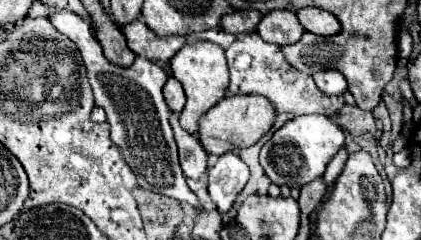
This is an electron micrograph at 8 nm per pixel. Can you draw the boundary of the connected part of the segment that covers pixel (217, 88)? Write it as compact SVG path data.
M197 41L193 45L185 45L179 53L175 53L175 57L171 59L171 69L173 69L173 77L185 87L185 95L187 95L187 105L179 115L179 123L185 131L189 131L191 135L197 135L199 119L213 105L217 105L221 99L225 99L225 93L227 93L229 69L227 69L225 51L215 43Z

